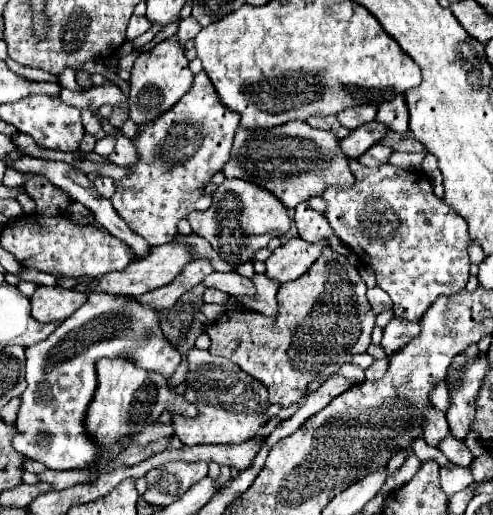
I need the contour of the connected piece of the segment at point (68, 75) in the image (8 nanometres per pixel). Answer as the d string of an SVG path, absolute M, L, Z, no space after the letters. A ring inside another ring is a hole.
M66 68L60 76L60 84L64 86L64 88L68 88L68 90L74 90L74 92L85 92L78 84L76 84L76 80L74 80L74 70L70 70L70 68Z

